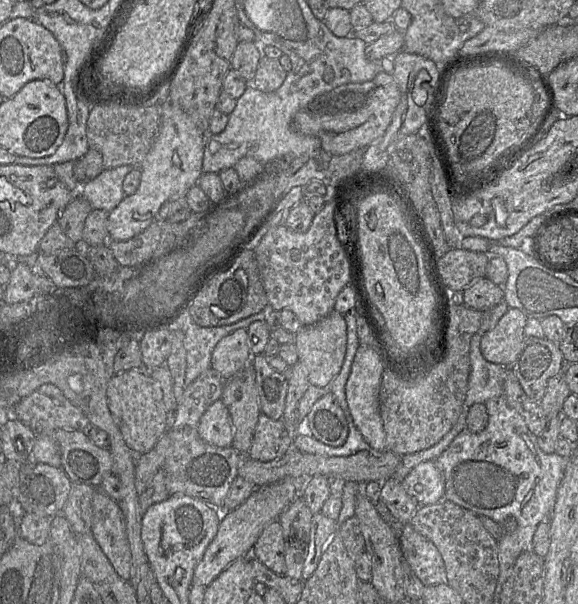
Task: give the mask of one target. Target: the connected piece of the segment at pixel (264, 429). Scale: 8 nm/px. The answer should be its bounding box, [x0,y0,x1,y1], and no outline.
[247,412,292,462]

